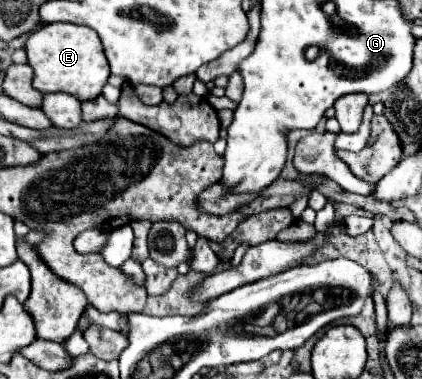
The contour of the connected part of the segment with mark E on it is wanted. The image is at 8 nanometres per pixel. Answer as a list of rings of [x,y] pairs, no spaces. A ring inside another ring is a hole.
[[[67,22],[45,24],[29,36],[25,44],[25,52],[27,52],[29,66],[35,72],[33,86],[43,94],[67,92],[79,98],[81,102],[87,102],[101,94],[111,74],[99,36],[95,30],[87,26],[67,24]]]

